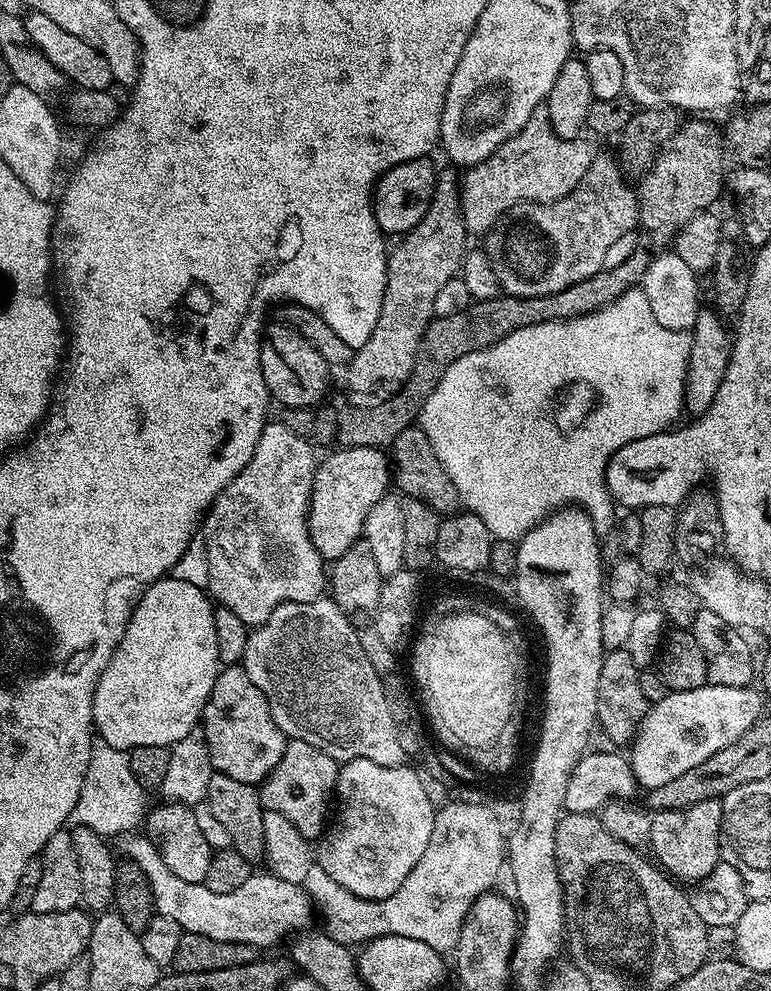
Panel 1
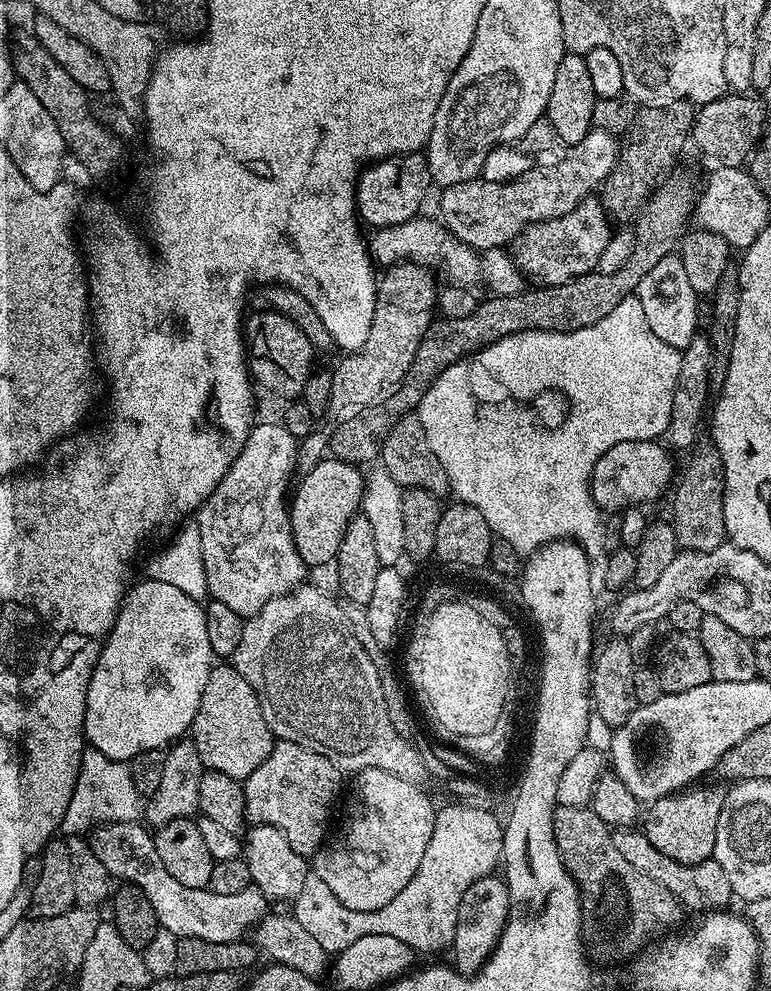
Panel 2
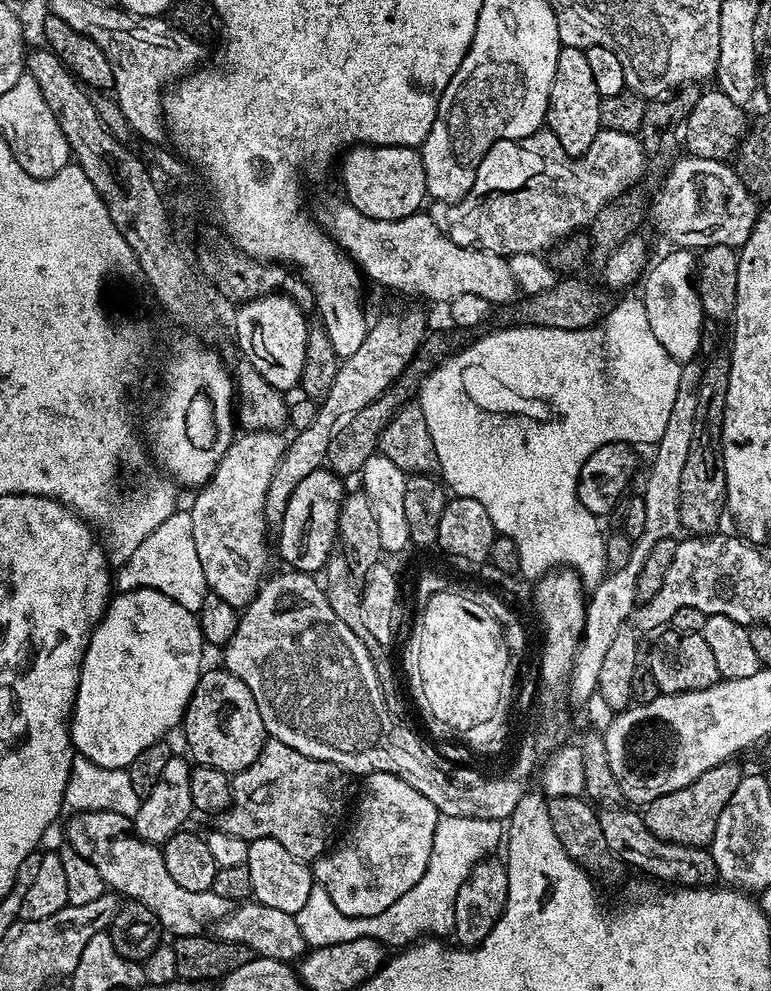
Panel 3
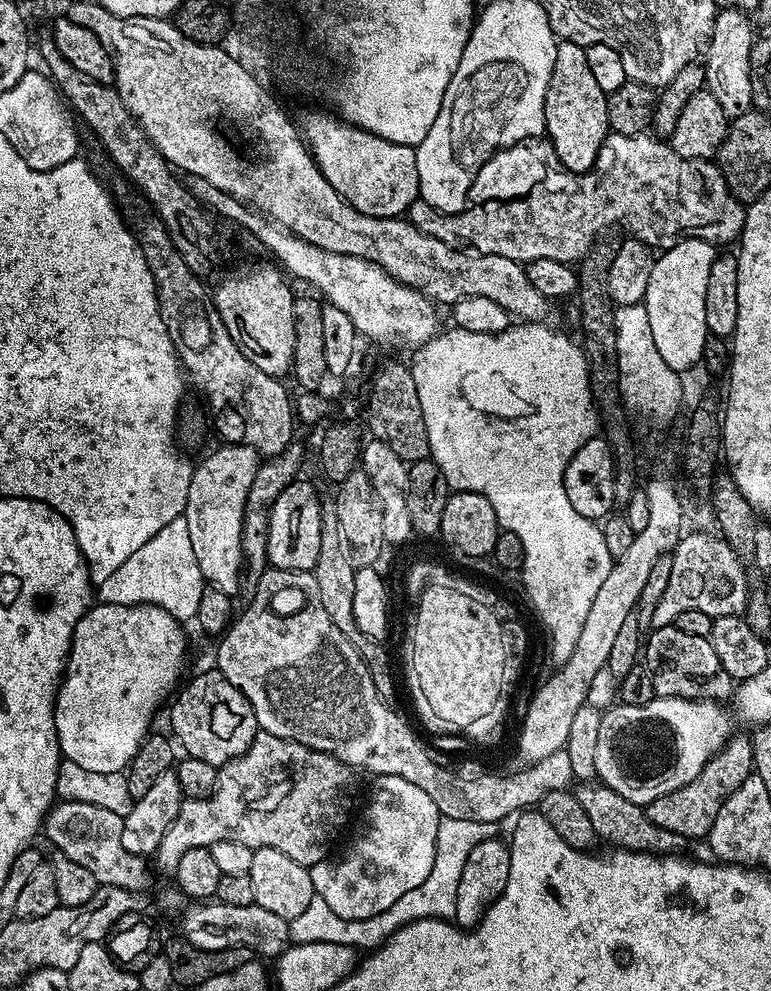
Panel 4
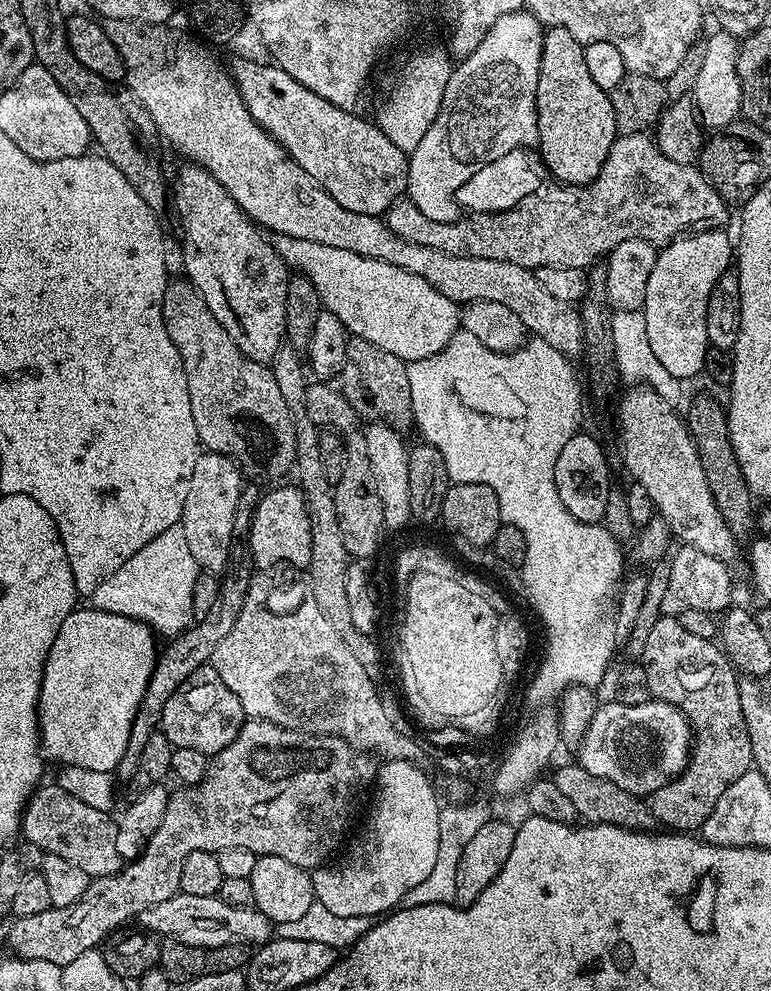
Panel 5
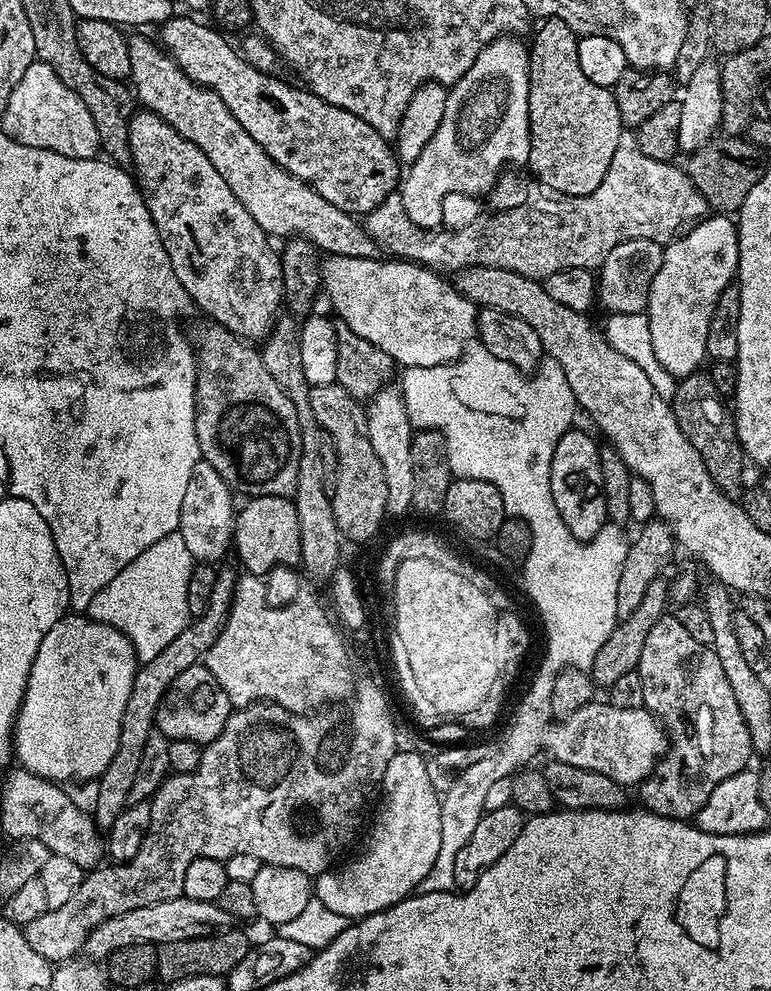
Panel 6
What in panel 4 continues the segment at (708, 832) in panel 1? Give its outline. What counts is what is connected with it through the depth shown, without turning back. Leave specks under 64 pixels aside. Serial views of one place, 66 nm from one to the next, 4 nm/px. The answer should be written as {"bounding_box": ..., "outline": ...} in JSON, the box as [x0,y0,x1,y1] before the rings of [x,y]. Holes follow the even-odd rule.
{"bounding_box":[646,735,753,838],"outline":[[[735,735],[720,751],[702,766],[702,772],[692,782],[686,782],[678,790],[670,794],[662,794],[662,798],[654,798],[654,802],[646,805],[650,822],[662,830],[670,830],[674,834],[691,838],[691,836],[707,837],[709,830],[714,826],[714,818],[718,818],[718,810],[722,810],[722,802],[746,778],[753,775],[752,741],[747,735]]]}

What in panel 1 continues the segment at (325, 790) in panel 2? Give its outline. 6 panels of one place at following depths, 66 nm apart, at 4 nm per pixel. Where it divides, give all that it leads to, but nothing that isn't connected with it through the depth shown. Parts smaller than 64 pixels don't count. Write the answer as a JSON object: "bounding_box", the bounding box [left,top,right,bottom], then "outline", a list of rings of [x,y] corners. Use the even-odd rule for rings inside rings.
{"bounding_box":[259,739,338,842],"outline":[[[289,739],[278,766],[259,785],[260,803],[267,811],[281,812],[310,842],[325,831],[324,819],[328,816],[328,803],[333,803],[338,775],[338,761],[330,758],[310,742]]]}

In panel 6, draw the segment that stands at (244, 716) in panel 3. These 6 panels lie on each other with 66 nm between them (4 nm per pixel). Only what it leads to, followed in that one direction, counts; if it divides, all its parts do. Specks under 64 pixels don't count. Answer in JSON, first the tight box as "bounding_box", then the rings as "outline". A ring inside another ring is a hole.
{"bounding_box":[155,662,233,746],"outline":[[[201,662],[190,666],[190,670],[182,670],[182,674],[174,678],[170,690],[166,690],[158,706],[155,731],[161,732],[169,742],[185,740],[203,746],[224,732],[233,711],[226,690],[218,686],[214,674],[210,674],[208,667]]]}

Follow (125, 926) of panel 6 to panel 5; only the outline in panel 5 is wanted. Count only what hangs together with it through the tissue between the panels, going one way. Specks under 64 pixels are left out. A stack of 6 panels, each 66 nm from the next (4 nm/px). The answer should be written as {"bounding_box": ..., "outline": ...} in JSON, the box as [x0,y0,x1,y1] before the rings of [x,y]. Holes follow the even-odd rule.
{"bounding_box":[138,892,274,946],"outline":[[[177,892],[175,896],[166,898],[166,902],[158,902],[158,906],[150,906],[138,917],[141,929],[147,930],[164,940],[177,940],[186,946],[226,946],[227,944],[243,944],[259,946],[267,944],[274,936],[274,925],[255,906],[235,908],[226,906],[219,895],[198,898],[198,894]]]}

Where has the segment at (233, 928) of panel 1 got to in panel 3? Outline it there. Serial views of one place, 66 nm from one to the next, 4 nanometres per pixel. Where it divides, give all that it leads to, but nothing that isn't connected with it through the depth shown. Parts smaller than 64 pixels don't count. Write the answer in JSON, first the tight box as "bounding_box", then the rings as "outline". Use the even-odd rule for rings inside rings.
{"bounding_box":[67,812,233,936],"outline":[[[77,812],[69,815],[67,847],[73,848],[98,874],[113,893],[130,900],[140,900],[158,918],[165,933],[177,936],[199,936],[204,924],[211,925],[232,911],[233,901],[218,898],[211,890],[185,890],[170,878],[163,851],[150,841],[140,840],[133,834],[129,817],[113,812]],[[113,888],[113,889],[112,889]],[[121,892],[121,893],[120,893]]]}

